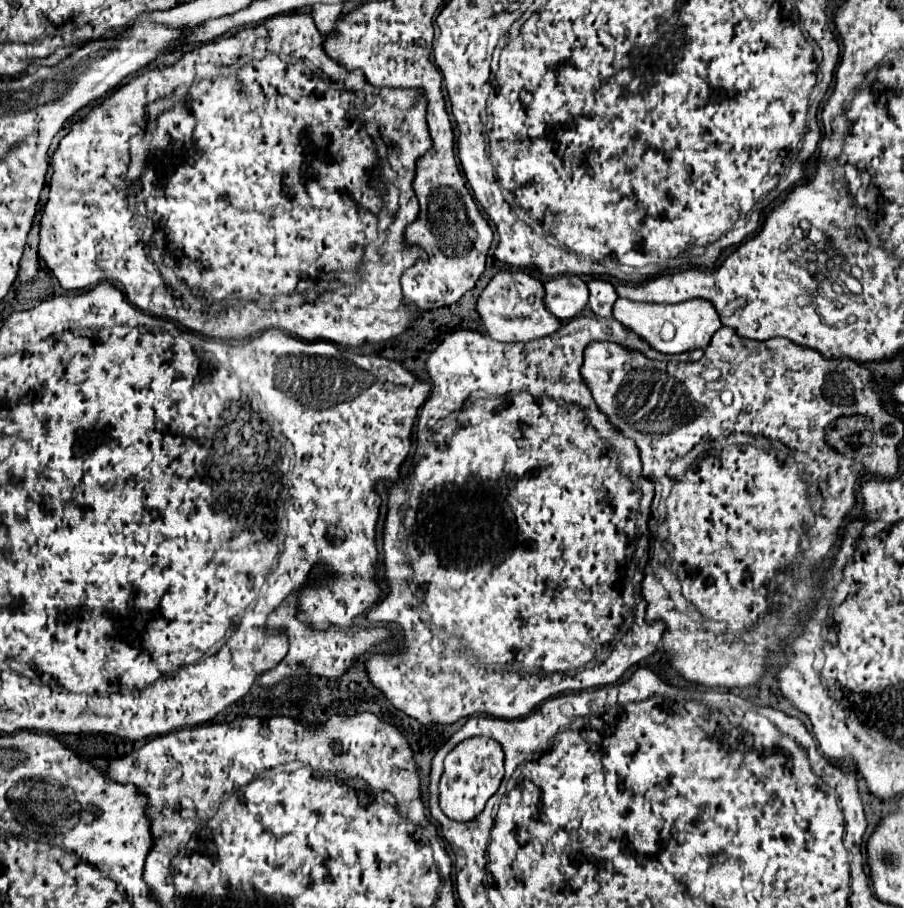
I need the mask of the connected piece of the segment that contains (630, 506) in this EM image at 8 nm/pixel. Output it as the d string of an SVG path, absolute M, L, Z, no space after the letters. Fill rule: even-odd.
M577 316L577 318L569 320L567 324L563 324L553 336L539 338L539 340L533 340L533 342L527 342L527 344L503 344L503 342L495 342L487 334L481 334L481 332L475 332L475 330L457 330L457 332L449 334L437 346L437 350L431 352L431 356L425 362L425 370L431 378L431 394L421 408L421 416L417 418L417 444L419 444L419 448L425 448L425 450L423 450L423 454L421 454L421 458L415 466L413 482L411 482L409 492L405 490L403 484L387 485L389 496L387 498L387 518L385 518L385 528L383 528L383 562L385 562L385 576L383 578L389 586L389 592L365 616L371 624L397 622L401 626L401 634L397 636L397 640L399 640L397 652L393 652L393 654L373 654L365 660L365 670L367 670L369 682L377 690L381 690L383 696L397 710L415 718L423 726L453 724L453 722L457 722L465 716L471 716L471 714L491 714L491 716L497 716L497 718L513 720L513 718L527 716L537 704L541 704L543 700L547 700L551 696L615 684L617 680L621 680L621 676L633 664L637 664L639 660L657 652L657 646L659 646L659 642L661 642L661 638L667 630L663 620L653 620L651 624L645 622L645 616L643 616L645 610L638 610L646 608L645 600L641 600L635 605L635 591L640 589L643 580L643 571L635 571L637 570L635 568L635 556L633 556L633 548L631 548L631 536L635 536L635 508L639 508L640 502L639 512L636 515L638 535L633 540L633 545L635 551L638 549L642 551L647 547L646 539L643 538L646 536L651 538L649 531L647 533L646 531L648 530L647 520L651 515L650 506L654 497L654 483L642 474L642 464L639 460L637 444L631 438L625 438L623 434L619 434L619 430L607 420L607 416L603 416L599 412L599 408L597 408L597 404L591 396L591 390L581 382L583 350L591 342L615 342L615 344L619 344L627 350L637 350L651 360L691 362L691 360L701 358L701 350L683 352L679 356L667 356L667 354L655 352L653 348L643 344L643 340L637 338L633 332L625 330L615 318ZM477 390L483 390L487 396L469 402L471 392L477 392ZM529 390L545 390L545 394L537 396ZM403 526L405 526L407 552L411 552L411 562L407 562L407 554L405 554L405 544L403 544L403 534L401 534ZM411 568L413 568L413 584L423 588L423 598L421 598L419 610L425 612L427 622L421 620L421 612L413 606L415 596L411 592ZM633 611L637 616L635 626L627 628L627 616L633 616Z

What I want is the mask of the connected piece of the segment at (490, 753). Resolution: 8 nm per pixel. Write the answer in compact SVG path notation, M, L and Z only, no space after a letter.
M469 738L453 748L445 758L445 770L439 782L439 804L447 818L455 822L469 822L483 812L487 800L497 792L503 780L503 750L491 738Z

